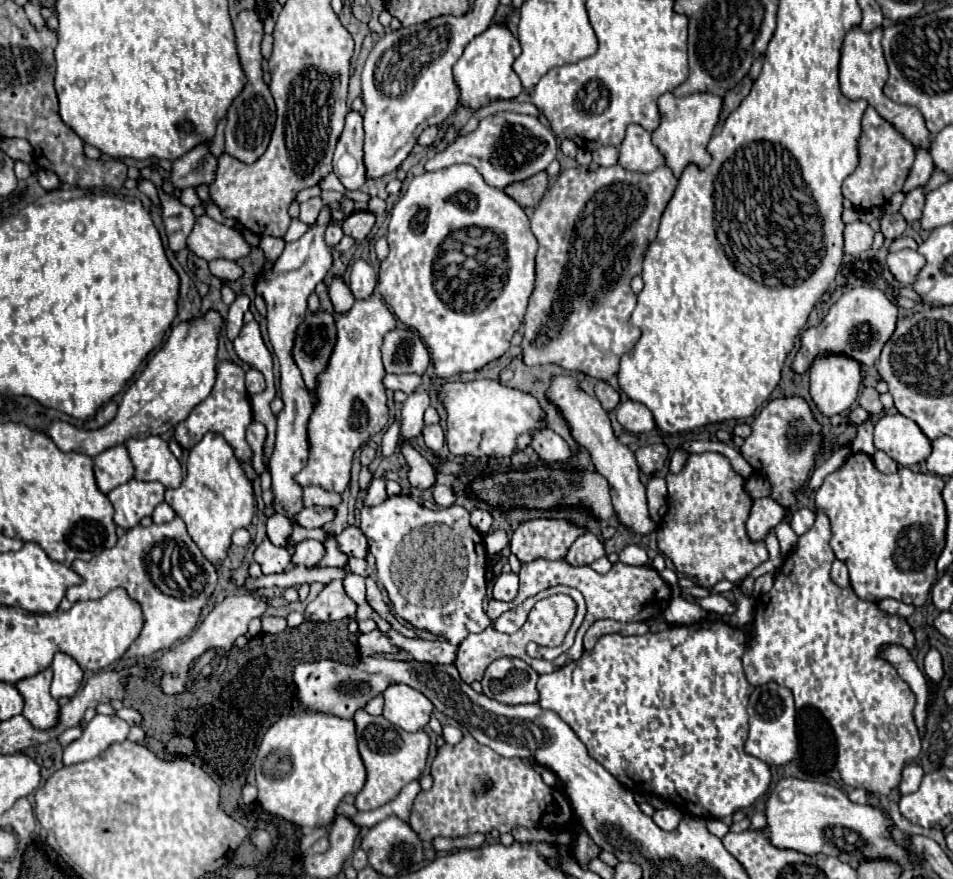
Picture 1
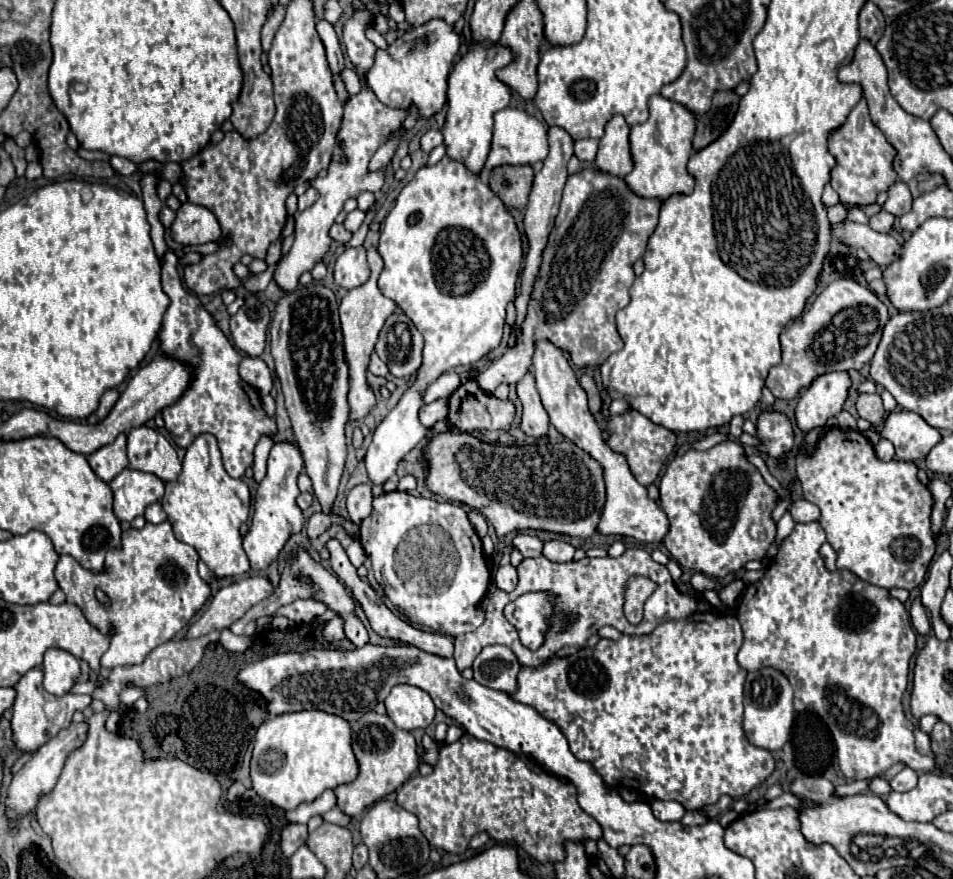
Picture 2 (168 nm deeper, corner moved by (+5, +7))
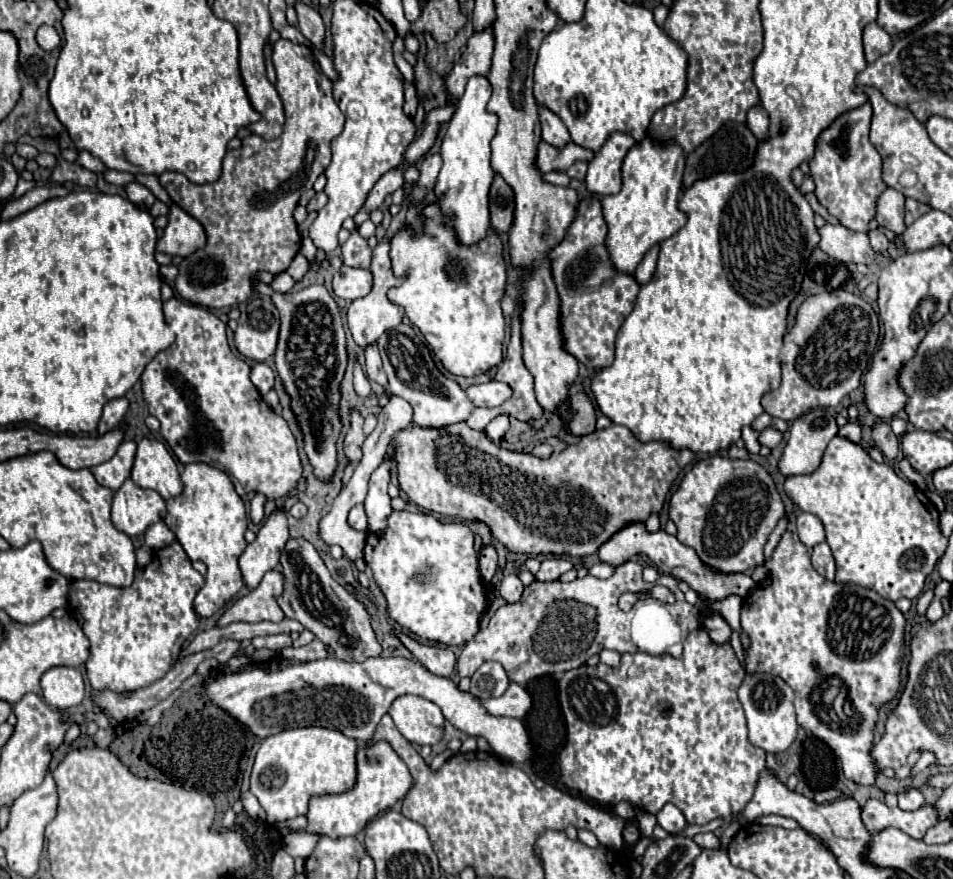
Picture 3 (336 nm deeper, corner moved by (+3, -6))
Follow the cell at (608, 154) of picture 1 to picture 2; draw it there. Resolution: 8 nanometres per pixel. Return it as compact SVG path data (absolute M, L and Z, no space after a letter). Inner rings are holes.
M593 138L577 140L577 142L575 142L575 156L577 156L581 162L593 162L593 158L595 158L595 154L597 154L597 146L599 146L599 142L593 140Z

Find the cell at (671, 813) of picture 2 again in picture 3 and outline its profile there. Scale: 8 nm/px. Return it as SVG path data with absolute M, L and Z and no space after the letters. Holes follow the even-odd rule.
M665 805L659 813L657 813L657 823L667 831L667 833L679 833L685 825L687 819L685 815L675 807L675 805Z

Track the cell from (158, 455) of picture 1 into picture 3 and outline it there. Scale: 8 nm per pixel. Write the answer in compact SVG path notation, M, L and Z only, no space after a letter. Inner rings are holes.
M141 439L137 443L131 479L143 489L157 491L163 499L171 499L183 489L175 459L165 445L155 439Z

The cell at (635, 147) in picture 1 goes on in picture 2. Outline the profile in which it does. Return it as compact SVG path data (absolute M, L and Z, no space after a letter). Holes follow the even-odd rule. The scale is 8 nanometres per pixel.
M613 116L607 122L605 134L599 140L599 152L595 164L601 172L623 178L633 170L633 160L629 152L629 126L623 116Z

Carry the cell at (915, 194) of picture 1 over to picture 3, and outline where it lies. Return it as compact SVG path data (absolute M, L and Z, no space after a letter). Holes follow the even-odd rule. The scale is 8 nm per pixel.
M885 189L877 201L877 221L895 235L905 231L905 195L895 189Z

